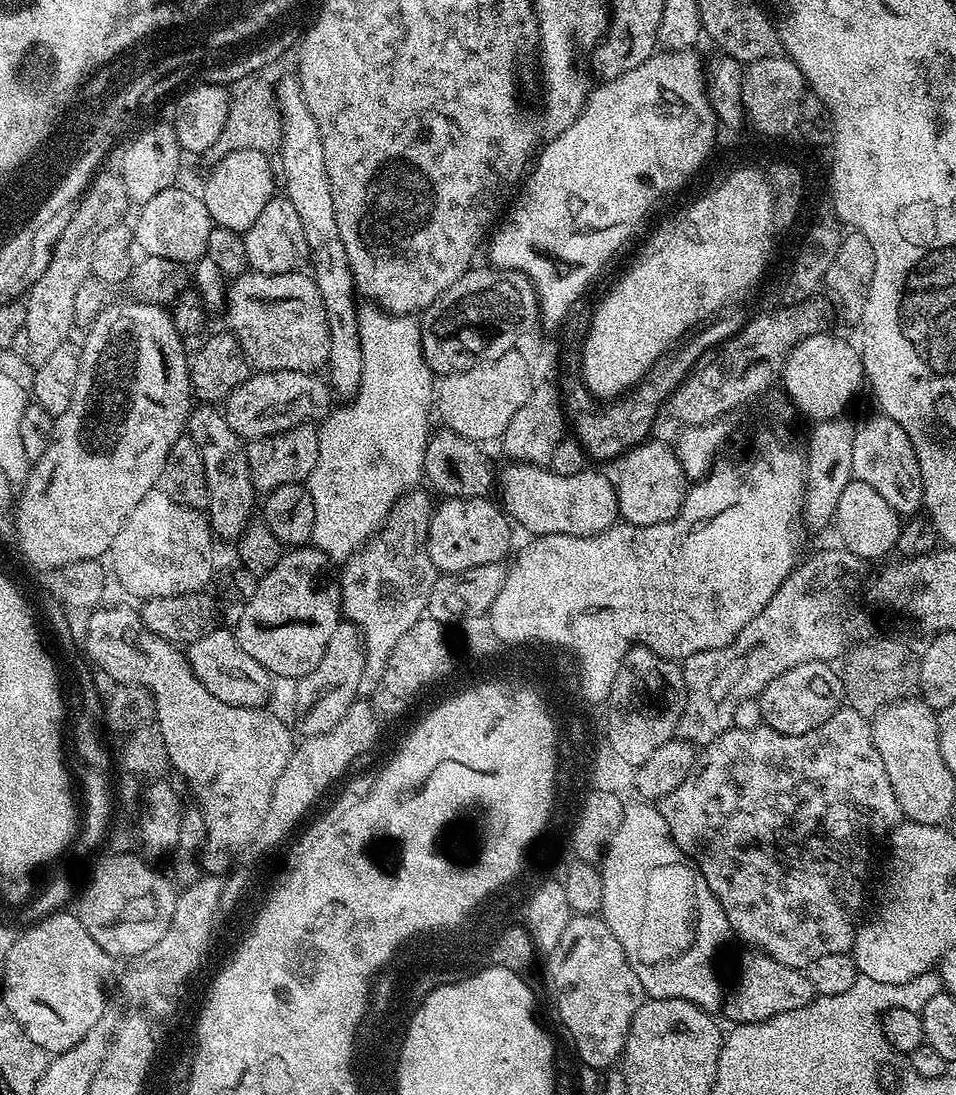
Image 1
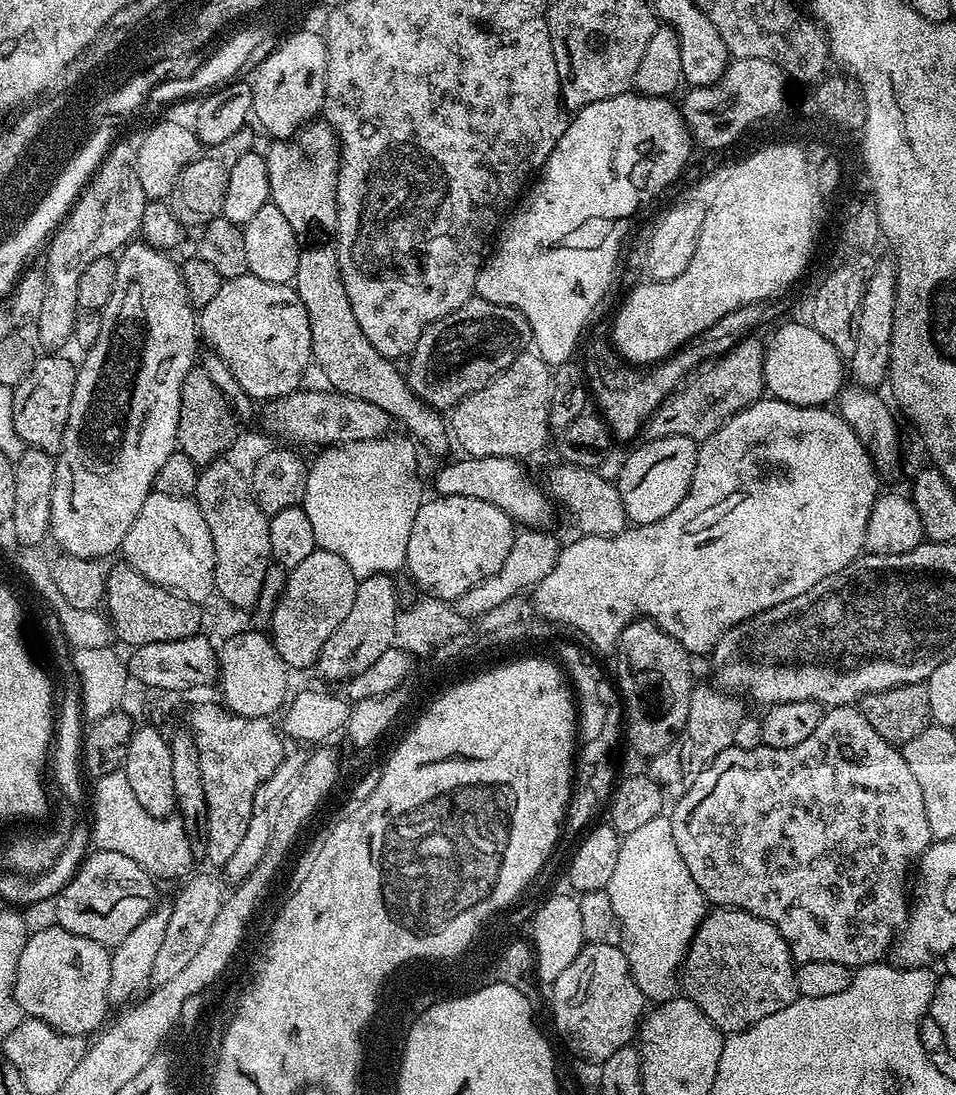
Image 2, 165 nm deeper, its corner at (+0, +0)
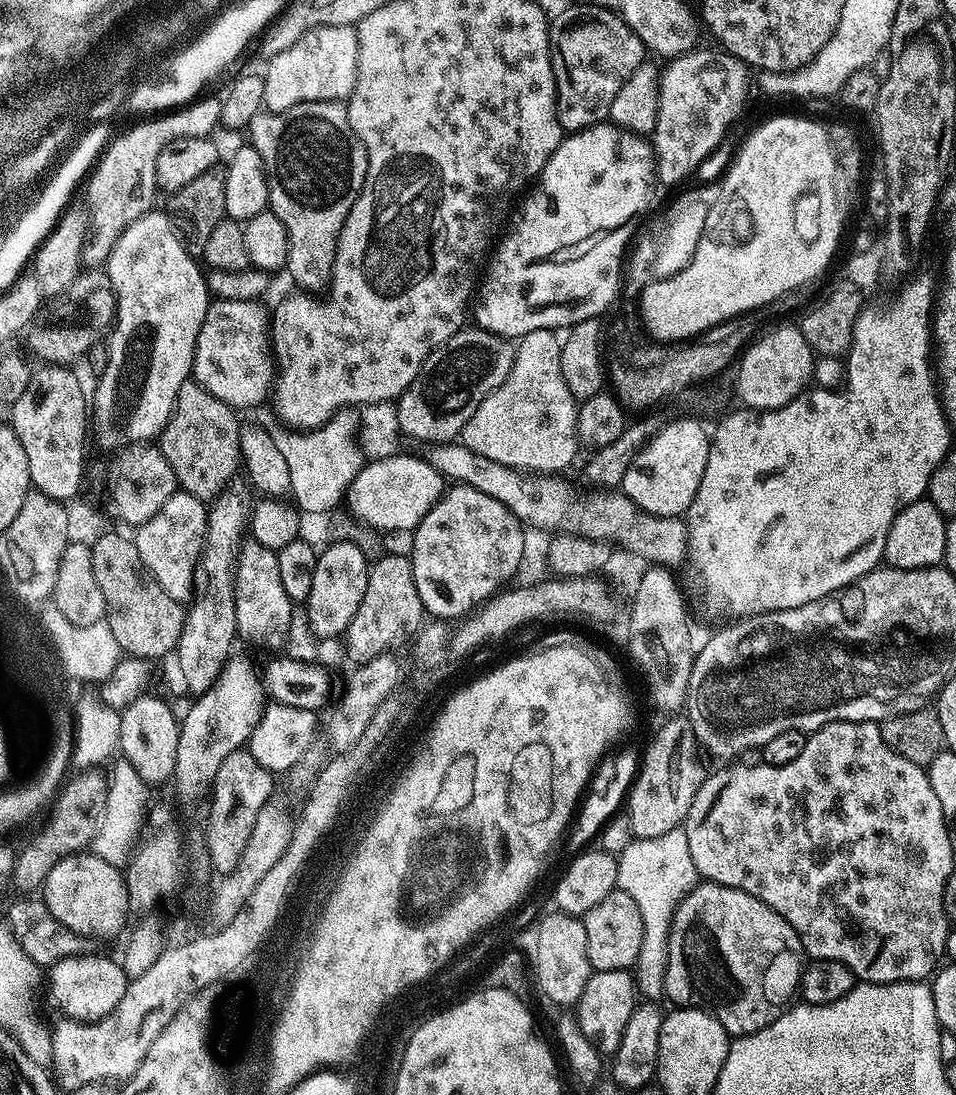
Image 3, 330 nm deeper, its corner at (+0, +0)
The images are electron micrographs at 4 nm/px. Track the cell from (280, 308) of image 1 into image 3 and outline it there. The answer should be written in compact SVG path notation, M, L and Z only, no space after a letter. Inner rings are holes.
M213 299L209 303L206 310L206 318L202 322L202 330L198 330L198 338L196 339L196 349L194 350L194 358L192 359L192 376L197 384L202 385L206 390L210 390L210 394L214 394L214 398L218 398L222 402L226 402L234 410L240 408L252 408L263 405L264 400L269 399L270 393L274 388L274 348L270 343L270 312L263 308L260 300L243 300L242 302L230 302L229 300Z

